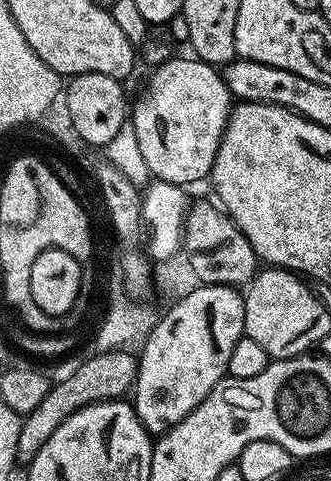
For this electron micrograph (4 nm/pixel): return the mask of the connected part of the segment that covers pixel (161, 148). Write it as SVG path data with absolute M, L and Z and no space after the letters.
M194 57L170 59L150 74L139 100L134 100L129 111L129 126L137 133L137 145L141 145L147 170L166 183L204 182L217 157L233 96L216 68Z

